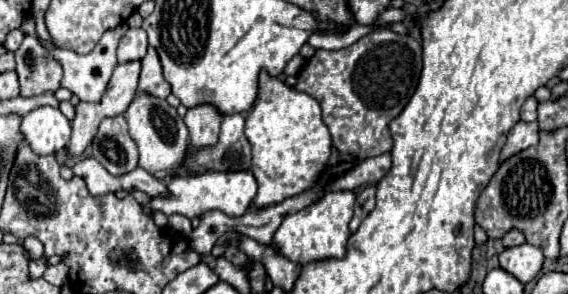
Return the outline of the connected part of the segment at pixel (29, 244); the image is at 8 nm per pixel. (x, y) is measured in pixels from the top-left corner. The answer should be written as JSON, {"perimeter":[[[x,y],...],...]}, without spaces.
{"perimeter":[[[33,236],[21,240],[21,248],[29,254],[29,260],[39,260],[41,258],[41,242]]]}

